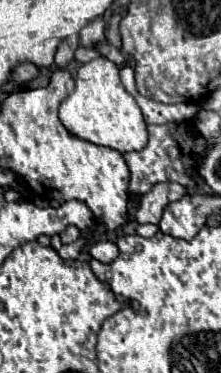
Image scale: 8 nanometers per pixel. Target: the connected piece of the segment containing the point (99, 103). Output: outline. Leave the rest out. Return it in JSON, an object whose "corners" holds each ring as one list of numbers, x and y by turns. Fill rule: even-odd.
{"corners":[[96,57,90,63,84,63,78,69,74,91,60,105,60,121,74,137,82,141,110,147,120,153,140,151,148,143,146,121,134,97,120,83,118,71,120,69,106,57]]}

